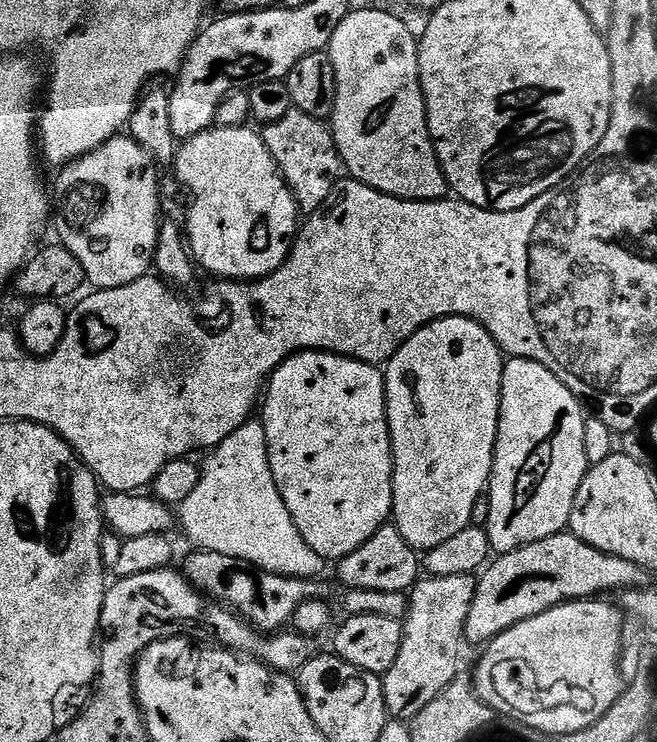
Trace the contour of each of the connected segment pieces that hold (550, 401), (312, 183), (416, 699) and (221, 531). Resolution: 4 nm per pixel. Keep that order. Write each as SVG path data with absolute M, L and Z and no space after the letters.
M515 358L505 363L496 453L486 489L486 531L493 553L512 552L568 528L578 486L590 467L586 446L582 446L583 411L576 395L546 366Z
M292 107L286 118L278 118L278 122L263 125L262 135L266 150L270 150L276 169L287 182L297 205L308 214L324 207L338 183L339 172L342 172L331 127L325 121L310 118L310 114L302 114L302 110Z
M450 574L417 579L410 589L408 615L404 617L402 650L394 658L394 666L385 672L384 697L388 715L393 720L410 722L446 686L457 679L456 667L460 664L460 644L464 634L470 602L474 602L477 577L473 574Z
M248 419L207 456L198 486L194 486L190 498L178 506L179 527L180 524L184 527L195 547L226 554L234 562L275 576L299 580L319 577L326 561L306 546L306 538L298 534L298 526L294 526L294 518L290 518L290 510L286 510L286 502L282 502L270 470L263 419Z

